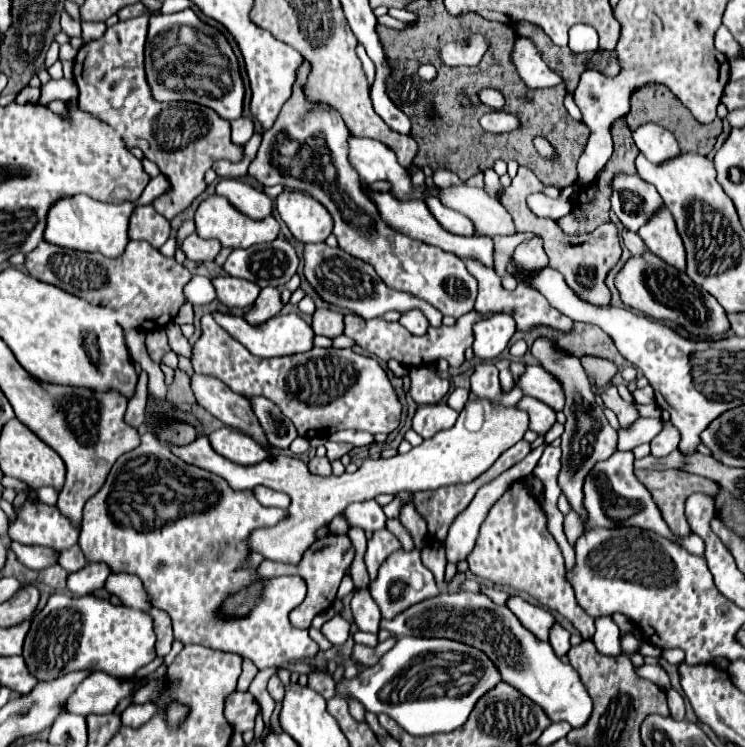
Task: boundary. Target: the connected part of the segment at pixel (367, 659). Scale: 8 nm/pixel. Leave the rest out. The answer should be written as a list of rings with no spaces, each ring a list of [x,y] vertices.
[[[391,636],[385,642],[379,642],[375,648],[369,648],[369,646],[363,646],[363,644],[355,644],[351,658],[355,662],[361,662],[363,666],[373,666],[387,650],[391,650],[395,646],[395,642],[397,642],[397,638]]]

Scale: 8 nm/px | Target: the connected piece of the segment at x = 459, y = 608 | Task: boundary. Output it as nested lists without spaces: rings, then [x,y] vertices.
[[[439,594],[409,606],[403,610],[403,614],[397,614],[391,620],[381,618],[381,628],[389,630],[397,638],[411,634],[427,638],[451,638],[483,650],[497,664],[503,680],[539,704],[553,722],[567,720],[573,728],[579,728],[591,716],[591,698],[571,664],[563,664],[551,650],[549,642],[537,640],[527,628],[519,624],[509,608],[497,606],[485,594]]]

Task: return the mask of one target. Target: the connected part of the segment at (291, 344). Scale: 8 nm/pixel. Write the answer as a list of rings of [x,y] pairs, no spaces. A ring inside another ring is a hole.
[[[213,312],[211,314],[215,318],[215,322],[227,330],[237,342],[241,342],[253,356],[259,358],[273,358],[273,356],[289,356],[289,354],[297,354],[297,352],[305,352],[311,350],[311,340],[313,340],[313,330],[311,326],[299,316],[299,314],[283,314],[283,316],[273,316],[271,320],[259,324],[259,326],[251,326],[245,322],[243,316],[233,316],[233,314],[223,314],[223,312]]]

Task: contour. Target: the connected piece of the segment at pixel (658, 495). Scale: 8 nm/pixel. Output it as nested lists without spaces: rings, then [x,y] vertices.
[[[635,470],[635,476],[639,478],[641,484],[645,484],[649,488],[649,492],[653,494],[653,500],[657,502],[661,514],[665,514],[665,522],[669,526],[669,530],[673,532],[673,536],[679,536],[679,538],[685,538],[691,534],[691,528],[685,520],[685,502],[687,498],[693,494],[693,492],[703,492],[711,498],[715,498],[717,494],[717,482],[709,480],[709,478],[703,478],[703,476],[697,476],[697,474],[691,474],[691,472],[683,472],[683,470]]]

